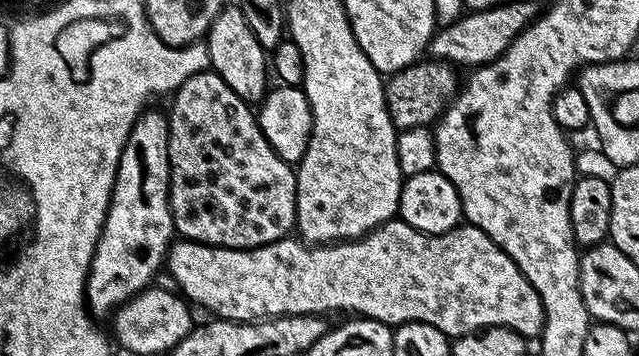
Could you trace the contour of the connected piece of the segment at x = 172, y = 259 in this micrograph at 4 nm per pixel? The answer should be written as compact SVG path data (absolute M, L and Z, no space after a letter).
M391 219L384 225L378 226L364 237L359 237L357 241L340 241L329 245L315 245L307 243L293 236L284 237L276 243L261 245L255 249L225 249L215 245L202 245L198 241L187 241L178 239L171 244L170 251L166 255L165 268L170 268L170 273L174 276L174 281L179 285L181 296L187 302L195 306L203 305L215 318L224 321L261 321L272 317L291 317L292 315L331 315L330 313L348 313L344 315L361 315L363 318L383 321L386 325L397 327L409 321L423 321L432 327L436 327L441 333L453 339L462 337L466 333L474 333L477 329L487 329L488 327L508 327L516 331L521 337L527 339L537 338L542 332L544 323L544 311L540 303L540 295L524 279L524 275L512 263L512 259L502 248L494 242L491 237L484 235L476 226L469 223L460 223L452 231L447 233L422 233L416 227L412 227L401 219Z

